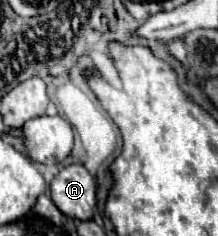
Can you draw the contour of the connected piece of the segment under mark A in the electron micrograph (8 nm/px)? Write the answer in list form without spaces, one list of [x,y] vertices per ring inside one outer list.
[[[81,163],[63,167],[49,183],[49,195],[53,203],[73,219],[93,219],[97,203],[97,183]]]

